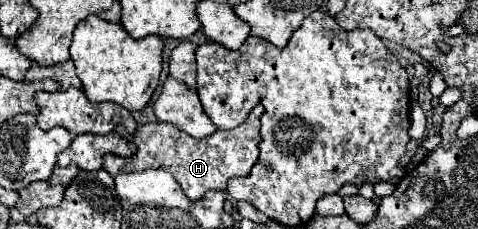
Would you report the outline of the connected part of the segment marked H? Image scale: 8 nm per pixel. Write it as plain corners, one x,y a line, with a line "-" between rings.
257,105
251,115
247,117
245,123
235,127
233,131
215,131
211,137
205,139
193,139
179,131
171,123
147,123
141,129
133,133
133,143
137,145
137,155
129,159
121,159
117,155
103,157
103,169
111,173
113,177
117,173
133,173
133,171
143,171
143,169
163,169
171,171
177,183
181,185
183,193
191,199
197,201
203,197
203,193
211,189
223,191
227,187
227,181
231,177
245,177
251,167
259,159
259,119
263,115
263,107

